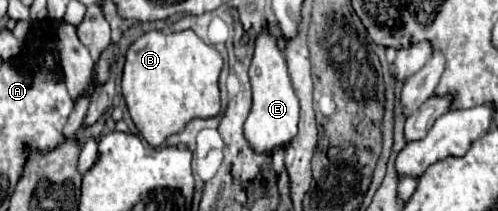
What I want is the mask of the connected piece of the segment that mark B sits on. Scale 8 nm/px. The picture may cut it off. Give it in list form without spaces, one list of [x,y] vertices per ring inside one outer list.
[[[150,30],[130,44],[122,74],[122,96],[132,122],[150,146],[160,146],[192,118],[210,118],[220,112],[220,70],[220,52],[204,44],[192,30],[172,34]]]

